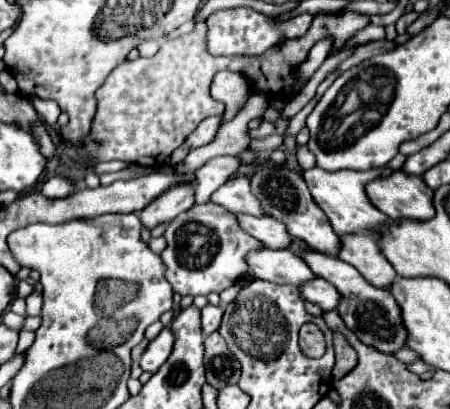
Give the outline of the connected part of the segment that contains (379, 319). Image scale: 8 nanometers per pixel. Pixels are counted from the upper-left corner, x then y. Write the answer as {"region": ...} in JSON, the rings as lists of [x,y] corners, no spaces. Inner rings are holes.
{"region":[[[306,250],[302,254],[302,258],[306,260],[306,264],[310,266],[310,270],[316,276],[328,280],[330,284],[334,284],[334,288],[338,288],[338,292],[342,296],[342,300],[338,304],[338,314],[346,322],[346,326],[358,336],[358,340],[362,340],[364,344],[370,344],[376,350],[386,352],[386,354],[394,354],[398,348],[406,346],[406,330],[400,320],[400,308],[386,288],[372,286],[370,282],[366,282],[362,278],[362,274],[354,266],[338,260],[336,256],[320,254],[316,250]]]}

